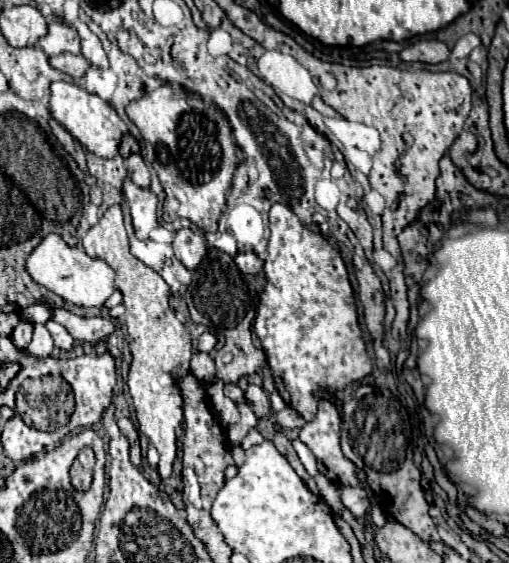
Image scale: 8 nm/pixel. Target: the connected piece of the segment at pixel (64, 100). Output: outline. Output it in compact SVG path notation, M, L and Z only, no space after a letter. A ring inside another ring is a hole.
M53 82L49 112L51 118L55 118L87 152L93 152L101 158L113 158L117 154L117 146L121 142L121 132L117 128L119 116L99 96L89 94L71 82Z

